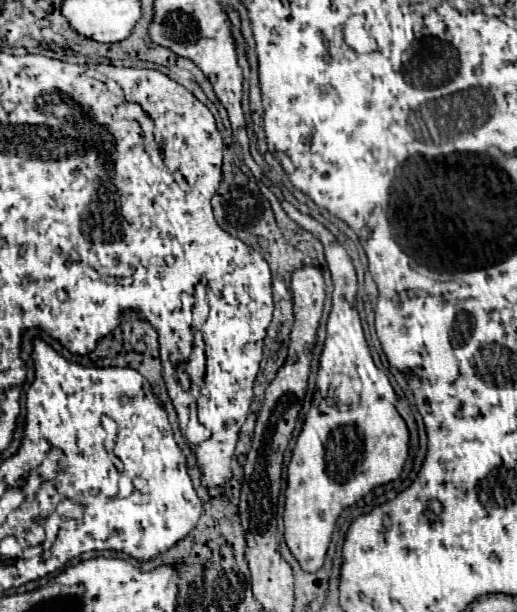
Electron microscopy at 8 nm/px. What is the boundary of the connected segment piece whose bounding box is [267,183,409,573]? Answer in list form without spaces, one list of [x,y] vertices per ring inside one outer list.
[[[267,183],[269,189],[277,195],[281,201],[281,207],[285,213],[305,231],[313,233],[325,247],[325,259],[335,283],[333,289],[333,309],[329,313],[327,321],[327,339],[323,345],[321,359],[319,359],[319,369],[317,374],[317,389],[323,397],[323,401],[315,409],[309,411],[303,431],[297,439],[297,445],[293,449],[293,457],[289,463],[289,477],[287,477],[287,491],[285,491],[285,543],[293,557],[299,561],[301,569],[307,573],[315,573],[323,567],[325,555],[331,543],[331,535],[335,529],[335,523],[339,515],[343,513],[345,507],[357,503],[361,497],[365,497],[371,489],[391,483],[399,477],[403,471],[403,465],[409,457],[409,431],[403,421],[403,417],[395,409],[395,393],[393,387],[383,371],[379,371],[371,359],[363,329],[361,329],[361,319],[355,307],[355,295],[357,295],[357,275],[355,267],[351,263],[351,257],[347,251],[337,243],[337,239],[313,217],[299,213],[291,203],[287,203],[281,195],[281,189],[275,185]]]

